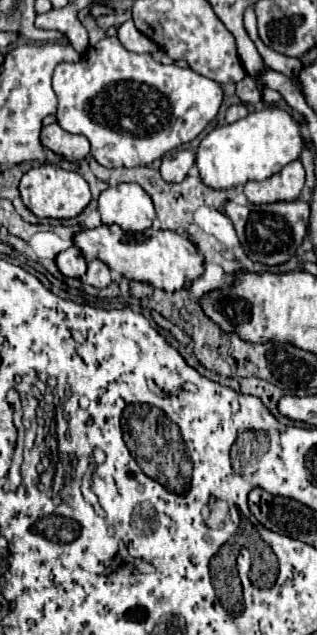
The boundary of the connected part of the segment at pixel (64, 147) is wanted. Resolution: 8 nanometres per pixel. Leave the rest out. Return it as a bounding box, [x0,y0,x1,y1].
[40,124,90,160]

